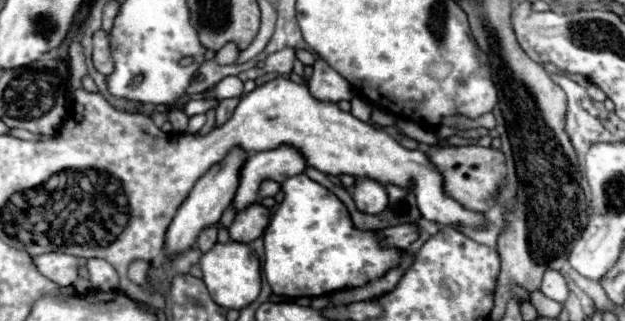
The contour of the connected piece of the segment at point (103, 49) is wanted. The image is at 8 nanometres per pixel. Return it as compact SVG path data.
M101 30L93 34L93 64L101 74L109 74L113 70L113 60L109 56L109 38Z

